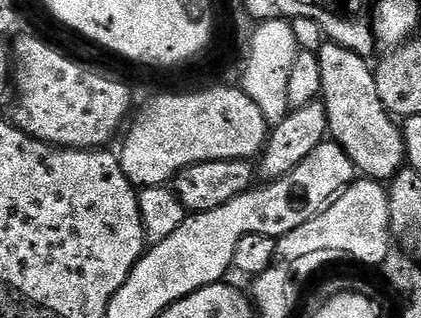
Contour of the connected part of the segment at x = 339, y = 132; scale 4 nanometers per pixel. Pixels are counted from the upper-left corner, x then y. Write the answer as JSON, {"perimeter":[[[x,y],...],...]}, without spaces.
{"perimeter":[[[326,41],[321,45],[318,53],[320,59],[320,70],[322,72],[321,96],[325,110],[328,115],[328,127],[330,138],[337,145],[343,147],[348,158],[356,166],[358,172],[368,180],[379,181],[382,183],[393,179],[405,165],[405,144],[400,124],[386,110],[385,104],[379,97],[376,72],[369,64],[370,62],[353,52],[333,42]]]}

